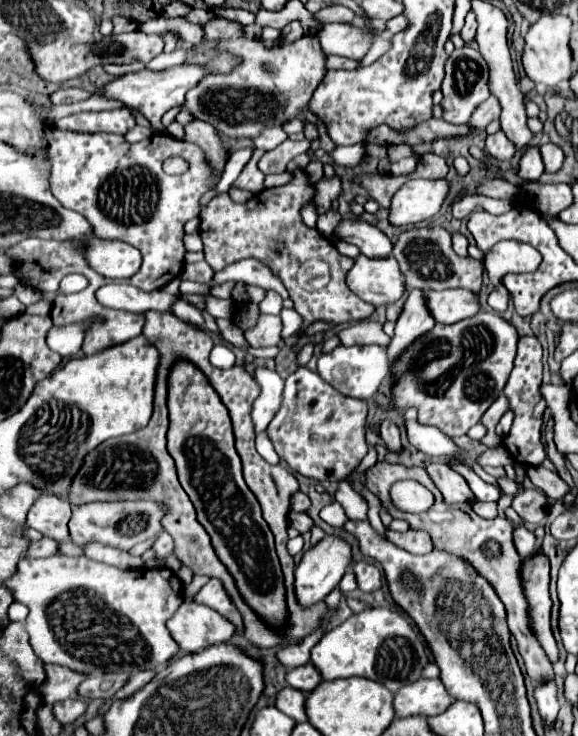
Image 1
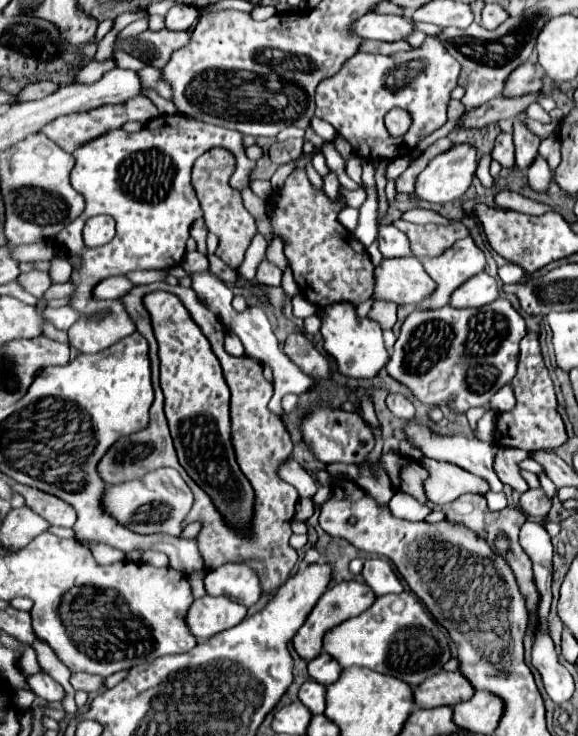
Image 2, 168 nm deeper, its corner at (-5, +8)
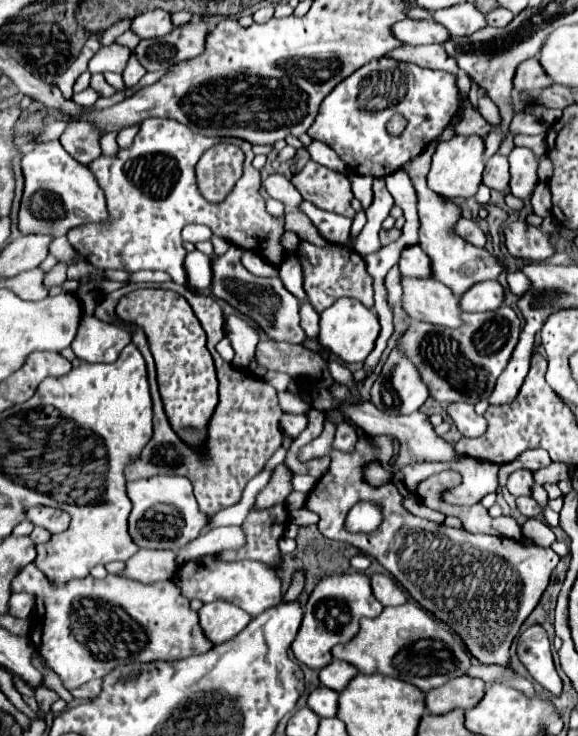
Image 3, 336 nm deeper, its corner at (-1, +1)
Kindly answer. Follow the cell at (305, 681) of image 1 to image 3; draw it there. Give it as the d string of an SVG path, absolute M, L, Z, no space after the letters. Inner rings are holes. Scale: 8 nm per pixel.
M333 660L331 664L327 664L325 668L319 670L319 680L323 686L327 686L335 692L341 692L355 674L357 674L357 670L351 664Z

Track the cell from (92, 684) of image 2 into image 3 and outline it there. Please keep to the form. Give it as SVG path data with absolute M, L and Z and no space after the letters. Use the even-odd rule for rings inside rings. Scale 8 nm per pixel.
M39 686L39 688L35 690L35 698L37 698L39 706L41 706L41 712L49 712L49 706L51 706L55 700L59 700L59 694L57 694L55 690L47 688L47 686Z

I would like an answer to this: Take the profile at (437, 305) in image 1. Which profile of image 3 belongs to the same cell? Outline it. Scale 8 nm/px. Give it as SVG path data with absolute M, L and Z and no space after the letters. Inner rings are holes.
M487 280L471 286L459 300L463 312L487 312L499 308L503 302L503 288L497 280Z

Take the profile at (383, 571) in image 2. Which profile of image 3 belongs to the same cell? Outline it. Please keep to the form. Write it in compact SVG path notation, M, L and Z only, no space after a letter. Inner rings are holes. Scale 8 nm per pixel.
M371 574L371 590L373 596L383 604L383 606L399 606L405 604L409 598L405 596L405 592L395 584L395 580L391 576L385 574Z

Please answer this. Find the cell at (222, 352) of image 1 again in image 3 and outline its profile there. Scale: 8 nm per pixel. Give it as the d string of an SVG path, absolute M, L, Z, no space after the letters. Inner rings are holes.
M223 338L223 340L217 344L217 352L219 352L221 358L227 360L227 362L233 362L233 358L235 358L235 350L233 350L229 338Z

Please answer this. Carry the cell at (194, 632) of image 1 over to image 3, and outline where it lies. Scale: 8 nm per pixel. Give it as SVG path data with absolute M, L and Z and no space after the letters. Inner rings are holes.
M225 600L203 604L199 610L199 624L213 644L231 640L247 626L247 622L251 622L251 616L239 606Z

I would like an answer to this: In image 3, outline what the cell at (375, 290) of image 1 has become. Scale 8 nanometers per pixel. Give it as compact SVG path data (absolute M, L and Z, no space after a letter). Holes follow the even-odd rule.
M401 278L403 310L419 322L459 328L459 300L445 284L433 278Z

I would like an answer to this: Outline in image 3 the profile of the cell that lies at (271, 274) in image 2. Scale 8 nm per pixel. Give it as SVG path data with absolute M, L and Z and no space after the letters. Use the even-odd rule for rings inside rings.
M243 252L241 258L243 266L253 274L253 276L261 276L261 278L269 278L269 276L279 276L279 268L273 266L271 262L267 262L261 254L257 252Z

